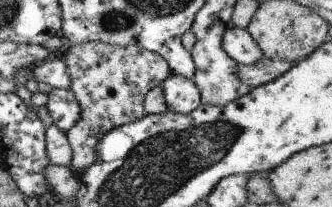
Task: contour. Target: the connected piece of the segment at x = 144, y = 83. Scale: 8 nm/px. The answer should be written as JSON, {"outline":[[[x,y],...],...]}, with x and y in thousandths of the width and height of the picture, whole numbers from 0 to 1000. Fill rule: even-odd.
{"outline":[[[244,208],[217,217],[193,266],[199,353],[211,372],[208,435],[217,440],[241,522],[241,575],[220,604],[202,647],[205,700],[214,720],[211,836],[229,855],[229,836],[262,826],[265,807],[289,778],[289,676],[346,614],[398,594],[437,560],[431,517],[434,459],[449,430],[479,415],[506,362],[512,324],[491,275],[455,246],[404,222],[361,227],[319,217],[316,208]]]}

